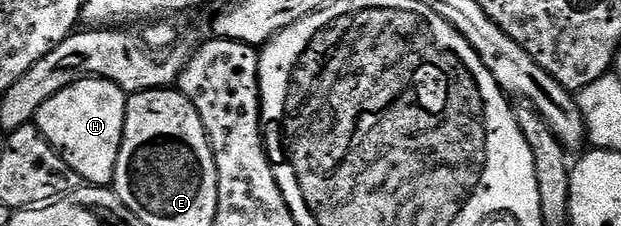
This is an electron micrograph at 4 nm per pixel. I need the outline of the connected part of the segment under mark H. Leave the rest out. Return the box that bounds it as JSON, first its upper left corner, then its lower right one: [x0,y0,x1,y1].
[34,80,128,186]

